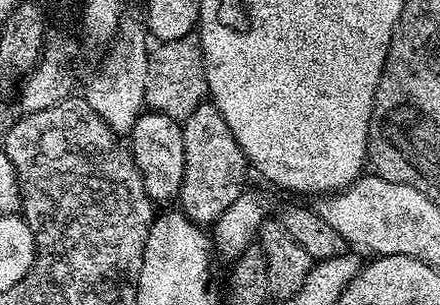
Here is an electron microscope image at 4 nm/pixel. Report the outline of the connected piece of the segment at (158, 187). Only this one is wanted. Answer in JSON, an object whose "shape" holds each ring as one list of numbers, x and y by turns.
{"shape":[[144,111,137,119,137,123,133,123,129,140,131,140,129,152,141,175,145,195,149,195,152,203,174,202,179,196,185,175,185,143,182,124,167,113]]}

